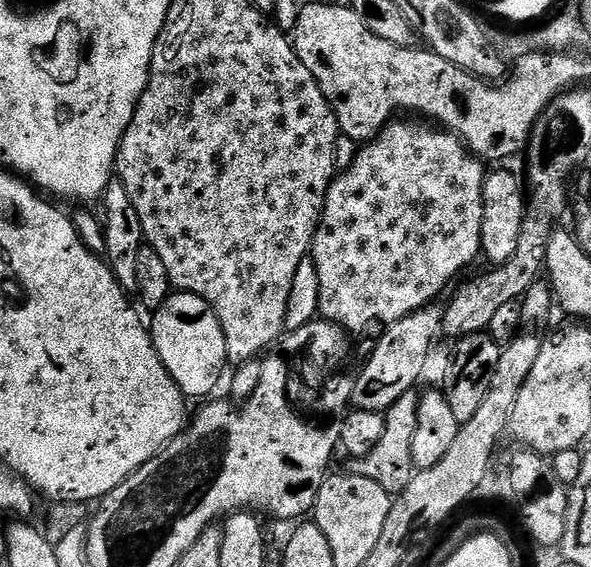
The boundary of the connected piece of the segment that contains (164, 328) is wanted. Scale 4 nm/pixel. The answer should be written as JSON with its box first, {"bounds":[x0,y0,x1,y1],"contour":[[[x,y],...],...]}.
{"bounds":[152,291,227,397],"contour":[[[174,291],[152,316],[153,349],[169,371],[170,378],[180,386],[186,397],[208,397],[208,392],[216,386],[221,371],[227,365],[227,342],[215,310],[211,310],[209,303],[195,294]]]}

